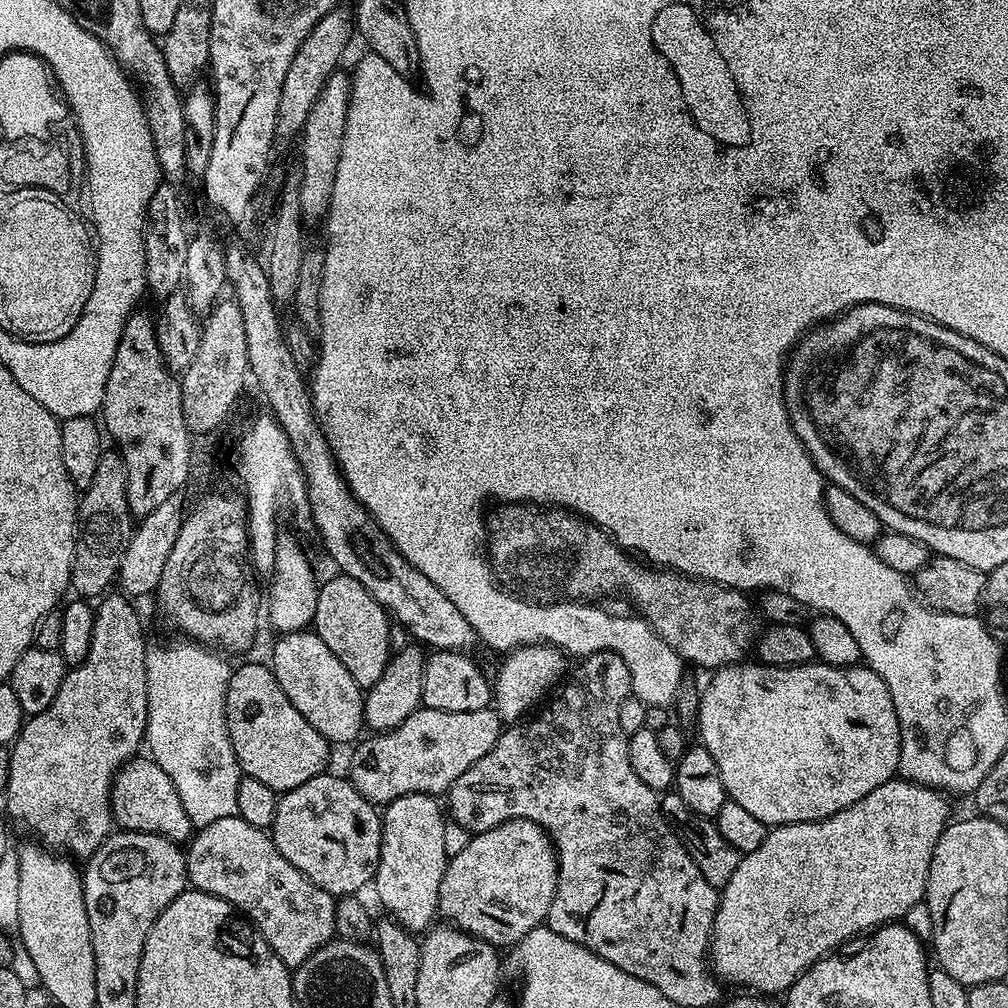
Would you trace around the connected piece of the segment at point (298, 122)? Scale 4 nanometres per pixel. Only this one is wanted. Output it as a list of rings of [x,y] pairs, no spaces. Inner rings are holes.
[[[337,6],[324,15],[318,25],[314,26],[306,41],[302,42],[290,67],[286,70],[285,81],[282,82],[282,91],[279,94],[278,118],[276,119],[276,137],[279,141],[295,139],[305,124],[306,114],[314,104],[314,99],[326,86],[326,78],[337,71],[340,59],[348,48],[348,43],[354,40],[354,21],[352,13],[347,7]]]

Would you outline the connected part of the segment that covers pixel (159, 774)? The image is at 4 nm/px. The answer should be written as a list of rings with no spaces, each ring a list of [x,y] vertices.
[[[144,754],[126,761],[112,779],[112,819],[125,832],[158,834],[177,842],[187,841],[194,832],[170,774]]]

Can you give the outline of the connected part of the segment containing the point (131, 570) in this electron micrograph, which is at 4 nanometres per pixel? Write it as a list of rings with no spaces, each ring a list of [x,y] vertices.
[[[180,492],[170,494],[166,502],[161,502],[150,514],[139,517],[138,523],[133,527],[132,537],[128,540],[120,559],[118,573],[118,588],[123,595],[129,598],[136,596],[151,597],[155,593],[158,582],[162,576],[162,566],[166,566],[166,558],[170,558],[170,550],[174,550],[174,542],[184,524],[186,508],[180,505],[182,498]]]

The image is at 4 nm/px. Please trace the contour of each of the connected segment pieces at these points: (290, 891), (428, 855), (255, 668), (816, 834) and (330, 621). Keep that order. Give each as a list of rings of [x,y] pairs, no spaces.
[[[241,816],[218,818],[218,822],[210,822],[210,826],[195,829],[186,844],[186,880],[197,892],[205,892],[230,902],[230,906],[247,917],[260,937],[268,943],[270,950],[278,954],[289,970],[295,970],[299,964],[306,962],[306,958],[310,958],[310,954],[314,954],[314,950],[336,936],[337,901],[334,897],[306,879],[297,868],[290,866],[290,862],[278,854],[278,846],[274,846],[271,835],[265,829],[250,826],[250,822]]]
[[[411,792],[391,800],[382,812],[382,842],[374,889],[381,906],[388,911],[385,913],[413,934],[427,933],[433,927],[432,919],[438,916],[438,886],[450,859],[443,846],[446,825],[446,816],[443,815],[441,801],[424,792]]]
[[[244,664],[241,668],[233,667],[226,686],[226,722],[228,737],[234,746],[236,760],[240,763],[240,771],[250,778],[258,778],[258,782],[266,782],[278,794],[283,794],[302,786],[302,782],[310,782],[310,778],[321,775],[328,764],[330,745],[298,710],[294,710],[294,702],[286,698],[282,686],[278,686],[278,678],[274,678],[271,667],[264,664]]]
[[[893,778],[887,780],[878,790],[870,790],[866,798],[858,798],[854,806],[838,810],[824,820],[811,820],[801,824],[781,824],[769,831],[768,837],[758,846],[758,850],[743,853],[734,874],[718,892],[716,917],[712,923],[712,939],[710,941],[710,967],[725,985],[745,984],[745,989],[756,994],[776,994],[772,992],[787,993],[795,980],[798,979],[813,964],[825,959],[829,954],[835,953],[839,944],[847,942],[851,936],[859,932],[867,933],[877,926],[891,924],[899,921],[907,914],[915,903],[923,901],[928,891],[928,875],[930,874],[930,858],[934,854],[934,846],[938,838],[944,833],[949,823],[948,800],[945,793],[935,789],[916,784],[912,780]]]
[[[343,574],[335,575],[330,577],[325,584],[323,581],[319,585],[316,593],[314,631],[322,638],[322,642],[326,642],[326,646],[330,646],[330,650],[334,650],[338,662],[342,662],[342,666],[346,666],[346,670],[350,670],[350,678],[354,678],[354,682],[358,682],[360,689],[367,690],[374,686],[374,682],[378,682],[378,678],[382,678],[382,670],[386,670],[388,665],[390,617],[384,611],[384,607],[364,589],[362,582],[354,582],[354,578]]]

